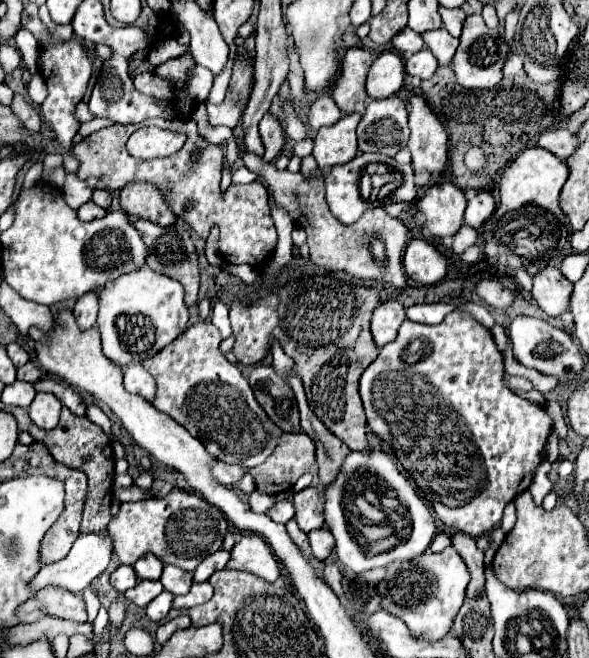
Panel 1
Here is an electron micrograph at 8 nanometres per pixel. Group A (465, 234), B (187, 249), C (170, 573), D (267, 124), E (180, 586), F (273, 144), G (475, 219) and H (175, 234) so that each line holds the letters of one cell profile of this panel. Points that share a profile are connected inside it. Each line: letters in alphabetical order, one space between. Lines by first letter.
A
B H
C E
D F
G

